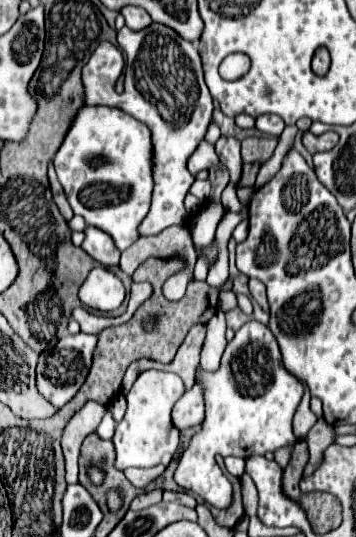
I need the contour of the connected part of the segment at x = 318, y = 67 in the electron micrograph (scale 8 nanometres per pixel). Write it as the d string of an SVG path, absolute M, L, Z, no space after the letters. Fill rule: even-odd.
M319 48L319 50L315 52L315 56L313 56L313 72L315 72L317 76L327 74L330 62L331 59L327 48Z

